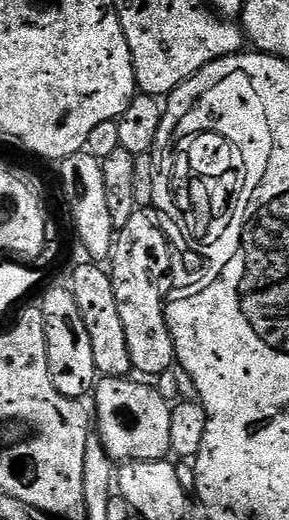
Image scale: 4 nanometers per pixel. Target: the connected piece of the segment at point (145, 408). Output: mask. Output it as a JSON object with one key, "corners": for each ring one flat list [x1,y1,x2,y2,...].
{"corners":[[130,376,103,377,96,384,93,421,97,435,107,448,107,454,116,462,162,461,171,453,172,406,154,384,131,380]]}

